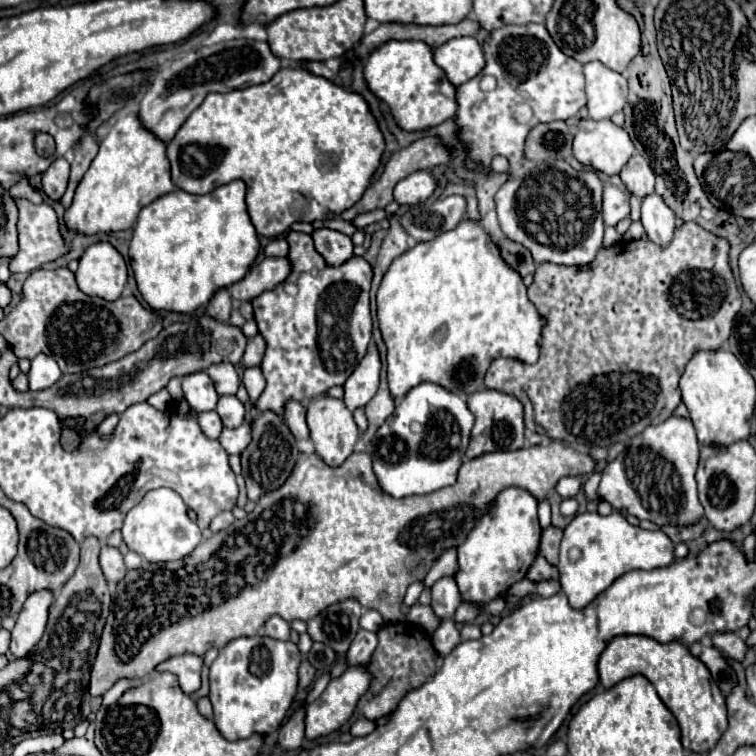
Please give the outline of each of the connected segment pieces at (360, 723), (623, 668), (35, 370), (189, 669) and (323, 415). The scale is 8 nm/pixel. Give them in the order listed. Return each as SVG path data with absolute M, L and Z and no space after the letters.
M361 717L351 725L351 735L353 735L353 737L365 737L365 735L369 735L373 729L375 729L375 723Z
M619 635L611 639L603 655L599 657L601 685L609 689L615 683L633 675L647 677L649 683L657 689L661 701L669 707L669 711L675 715L679 723L681 741L687 751L707 753L715 747L715 743L727 729L725 697L721 695L719 687L713 683L707 667L699 659L689 655L685 645L677 641L657 643L643 635Z
M41 353L31 361L31 369L27 377L29 377L31 391L43 391L43 389L49 389L53 383L57 383L57 379L61 377L61 371L53 359Z
M179 655L179 657L169 657L157 665L157 673L173 673L179 681L181 691L187 695L195 693L201 687L201 667L203 667L203 657L197 655Z
M323 395L317 399L311 399L309 409L307 409L307 425L311 431L311 441L313 441L319 457L327 465L339 467L353 453L355 441L359 437L359 429L353 421L353 413L345 407L345 403L341 399L331 399L331 397L323 397Z

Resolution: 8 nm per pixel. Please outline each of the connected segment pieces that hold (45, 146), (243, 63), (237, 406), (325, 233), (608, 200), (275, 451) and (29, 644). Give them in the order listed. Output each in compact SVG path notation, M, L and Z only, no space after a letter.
M39 131L35 136L34 143L36 151L41 157L51 157L51 155L53 155L53 151L55 151L55 141L53 141L53 137L51 137L49 133Z
M233 39L211 47L189 51L187 55L163 65L155 75L139 105L139 119L165 145L175 137L185 119L203 103L207 93L229 93L239 87L267 83L281 69L281 61L273 57L265 41Z
M223 395L217 403L217 413L225 427L235 429L245 421L245 407L235 395Z
M315 229L313 241L317 253L329 263L331 267L339 267L341 263L349 261L353 257L353 243L351 237L333 229Z
M607 183L603 187L603 223L615 227L625 217L629 217L629 195Z
M271 411L261 413L253 421L253 441L241 453L243 479L245 479L249 501L259 501L269 491L275 491L277 487L281 487L287 481L287 477L291 475L291 471L293 471L293 467L297 463L297 457L299 457L297 441L291 435L291 431L285 425L285 421L279 415L271 413Z
M37 591L25 601L17 625L11 631L11 653L17 659L25 659L25 655L39 643L47 625L47 607L51 605L51 599L51 591Z

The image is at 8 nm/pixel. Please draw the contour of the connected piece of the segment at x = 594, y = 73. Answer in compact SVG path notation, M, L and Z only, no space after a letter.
M591 61L585 65L585 93L589 119L611 119L627 101L627 79L601 61Z

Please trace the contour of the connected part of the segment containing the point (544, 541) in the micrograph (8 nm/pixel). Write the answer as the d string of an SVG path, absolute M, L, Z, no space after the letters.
M549 527L549 529L543 531L539 553L541 553L551 565L557 565L557 559L559 559L559 541L561 541L561 529Z

